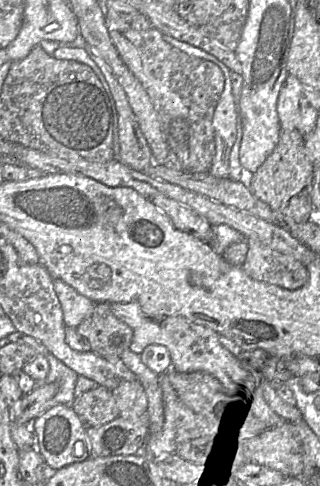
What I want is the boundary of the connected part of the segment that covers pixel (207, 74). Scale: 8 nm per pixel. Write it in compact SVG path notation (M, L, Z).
M105 17L105 22L121 60L146 90L164 139L182 169L190 173L209 171L216 147L212 119L224 89L221 70L212 62L191 57L169 45L156 28L138 32L120 19Z

